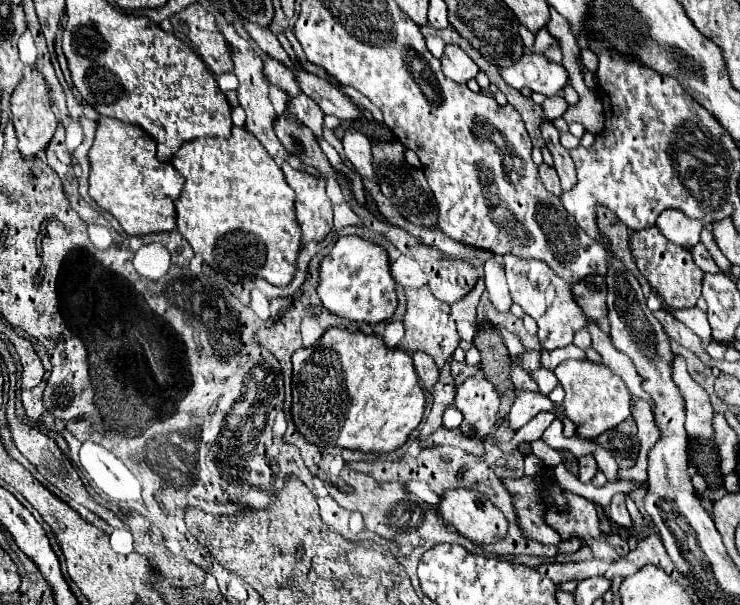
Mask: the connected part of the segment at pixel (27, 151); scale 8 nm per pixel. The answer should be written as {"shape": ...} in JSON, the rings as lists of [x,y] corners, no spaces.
{"shape":[[[38,70],[32,72],[32,76],[24,78],[20,82],[20,86],[16,88],[16,92],[12,94],[12,122],[14,122],[14,128],[16,128],[16,136],[18,136],[18,150],[22,156],[26,158],[32,158],[32,156],[38,156],[42,152],[46,152],[54,132],[56,132],[56,126],[58,126],[58,120],[52,112],[52,104],[50,104],[50,96],[48,96],[48,88],[40,76]]]}

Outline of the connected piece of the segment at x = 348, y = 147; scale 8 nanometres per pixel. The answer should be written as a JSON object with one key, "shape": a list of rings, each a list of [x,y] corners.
{"shape":[[[346,132],[346,136],[342,138],[342,144],[344,144],[344,152],[346,158],[352,163],[352,166],[356,168],[356,172],[364,178],[370,178],[374,176],[372,172],[372,154],[370,154],[370,140],[360,134],[360,132]]]}

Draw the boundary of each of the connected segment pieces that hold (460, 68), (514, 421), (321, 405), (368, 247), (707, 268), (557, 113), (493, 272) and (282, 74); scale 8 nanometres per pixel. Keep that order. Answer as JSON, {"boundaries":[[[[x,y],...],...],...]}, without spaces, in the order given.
{"boundaries":[[[[454,44],[446,46],[444,56],[440,60],[442,60],[444,76],[456,84],[466,84],[478,72],[478,66],[468,58],[468,54]]],[[[520,392],[510,414],[508,414],[510,426],[514,430],[518,430],[524,424],[528,424],[532,420],[532,416],[536,416],[540,412],[554,412],[556,416],[566,416],[564,406],[554,404],[548,396],[542,396],[542,394],[536,394],[536,392]]],[[[330,328],[314,348],[292,354],[292,420],[296,430],[316,446],[334,446],[356,452],[394,452],[406,444],[412,430],[424,414],[424,394],[412,364],[412,356],[402,348],[386,348],[380,336],[350,334],[348,330]]],[[[342,236],[328,256],[320,262],[318,296],[324,308],[340,318],[352,322],[378,324],[392,318],[396,310],[396,284],[390,276],[390,262],[384,248],[362,240],[360,236]]],[[[696,244],[690,252],[692,252],[692,256],[694,256],[694,262],[702,268],[702,272],[720,272],[718,266],[714,264],[714,260],[710,258],[708,250],[706,250],[702,244]]],[[[550,96],[550,98],[544,100],[542,108],[544,108],[544,114],[546,114],[548,120],[556,120],[556,118],[560,118],[566,112],[568,102],[562,96]]],[[[494,256],[488,258],[484,264],[484,280],[494,308],[500,312],[508,312],[512,306],[512,298],[504,280],[504,268],[494,260]]],[[[268,58],[264,62],[264,78],[268,80],[270,86],[276,86],[280,90],[284,90],[288,96],[298,96],[300,94],[300,88],[298,88],[298,82],[294,80],[294,74],[280,62]]]]}

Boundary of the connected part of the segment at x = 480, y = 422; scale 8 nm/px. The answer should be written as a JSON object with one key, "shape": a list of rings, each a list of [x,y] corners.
{"shape":[[[486,378],[464,380],[464,384],[456,388],[454,402],[454,406],[464,416],[460,430],[470,438],[482,438],[490,434],[496,426],[498,404],[498,392]]]}

